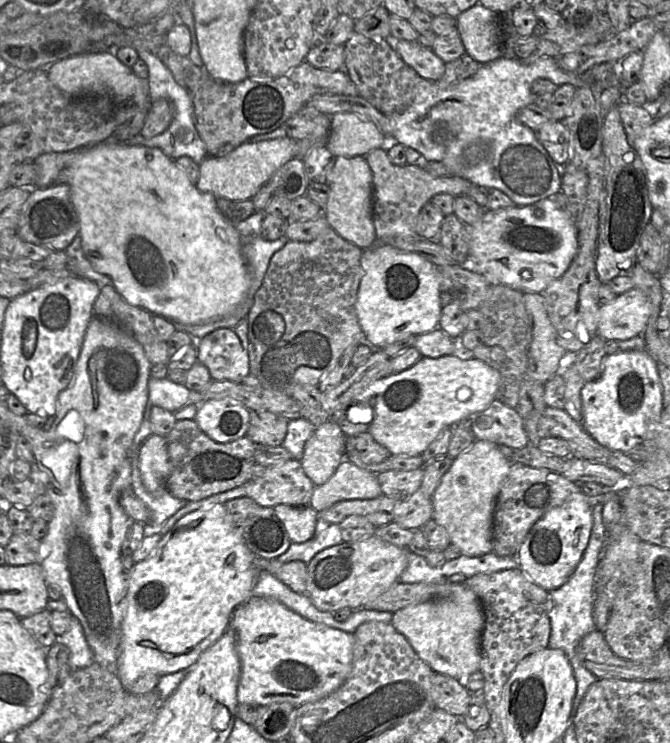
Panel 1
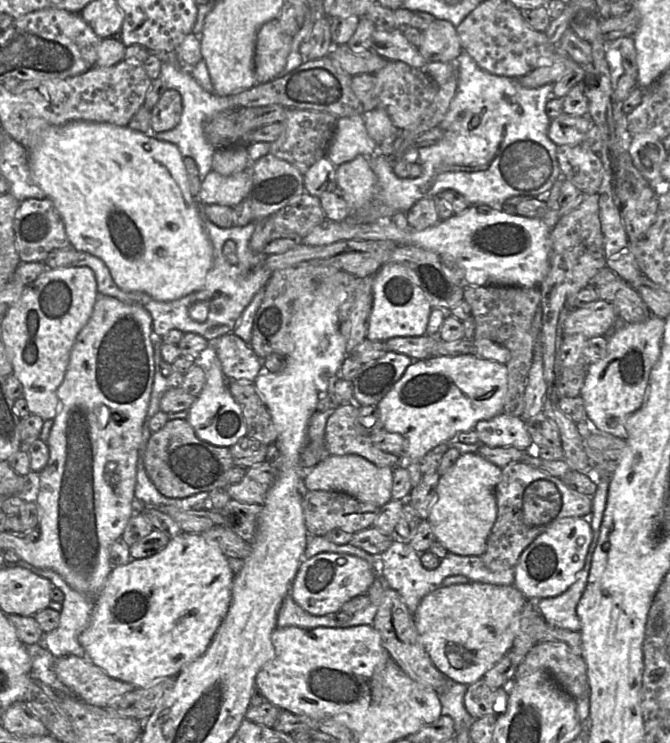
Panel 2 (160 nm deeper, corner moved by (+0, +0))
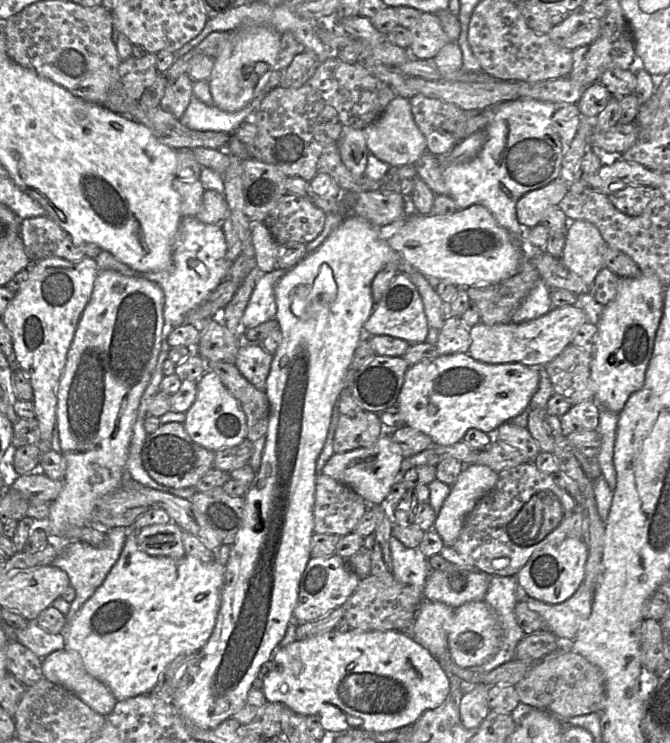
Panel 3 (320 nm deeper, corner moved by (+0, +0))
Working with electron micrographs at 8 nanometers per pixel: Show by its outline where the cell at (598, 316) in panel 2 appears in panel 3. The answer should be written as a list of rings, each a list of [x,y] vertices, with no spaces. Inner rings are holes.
[[[575,305],[552,308],[538,318],[520,323],[486,325],[479,322],[469,328],[467,354],[487,364],[522,363],[528,367],[544,367],[571,343],[575,331],[585,322],[585,313]]]

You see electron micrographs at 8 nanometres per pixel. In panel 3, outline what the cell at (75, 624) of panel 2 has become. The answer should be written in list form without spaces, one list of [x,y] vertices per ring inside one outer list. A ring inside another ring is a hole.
[[[114,527],[106,534],[106,544],[101,548],[93,547],[87,543],[72,542],[60,550],[59,555],[51,563],[65,571],[69,577],[70,585],[75,589],[76,596],[70,604],[68,613],[65,616],[68,625],[81,610],[85,602],[94,594],[106,579],[108,573],[117,562],[123,550],[126,540],[126,530],[130,527]]]

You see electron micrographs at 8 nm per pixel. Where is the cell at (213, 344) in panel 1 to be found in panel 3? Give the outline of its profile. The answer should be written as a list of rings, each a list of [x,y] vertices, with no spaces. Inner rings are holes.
[[[242,343],[234,365],[255,388],[265,392],[272,360],[273,355],[261,345]]]

